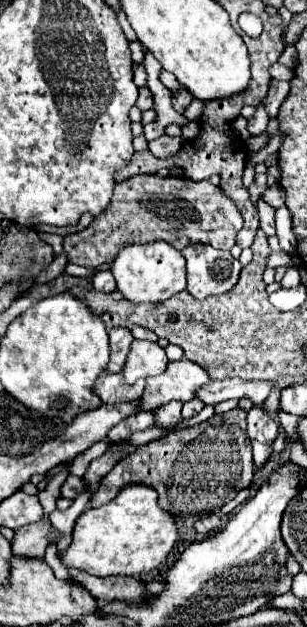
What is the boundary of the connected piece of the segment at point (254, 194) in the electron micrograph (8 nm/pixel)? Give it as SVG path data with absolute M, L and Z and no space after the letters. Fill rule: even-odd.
M257 168L257 174L255 174L255 180L253 184L249 186L249 194L251 194L251 200L257 202L259 194L263 194L267 190L267 176L265 176L265 170Z

